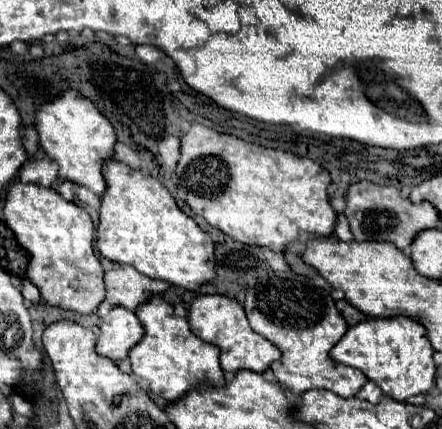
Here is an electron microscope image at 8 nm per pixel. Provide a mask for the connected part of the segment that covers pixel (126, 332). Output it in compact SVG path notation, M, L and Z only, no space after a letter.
M111 308L101 320L95 350L111 360L127 358L131 346L143 336L143 326L127 308Z

